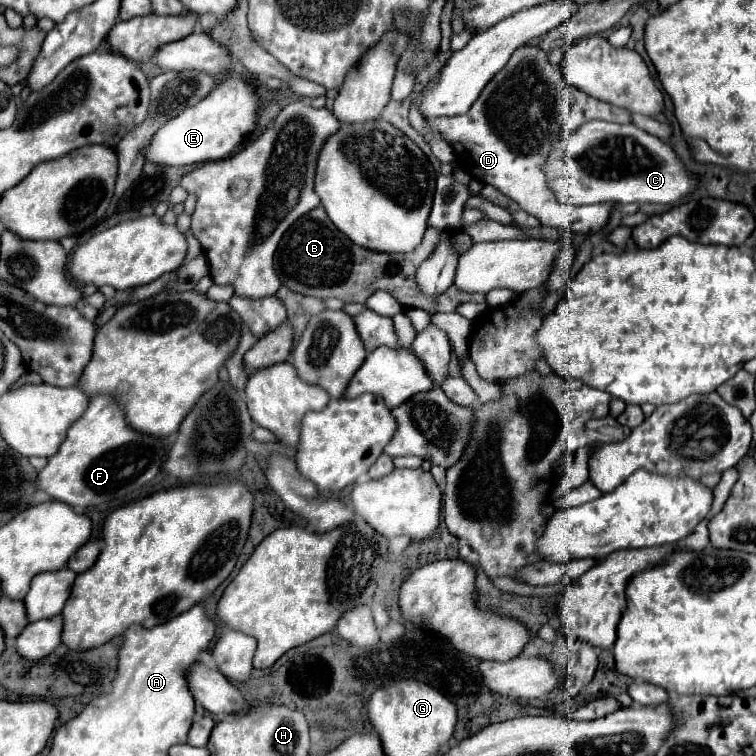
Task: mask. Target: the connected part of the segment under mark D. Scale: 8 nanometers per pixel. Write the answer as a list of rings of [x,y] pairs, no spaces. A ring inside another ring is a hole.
[[[522,46],[484,86],[484,92],[466,114],[426,120],[426,130],[430,136],[438,134],[452,146],[456,164],[474,180],[496,186],[504,196],[512,198],[544,226],[588,234],[598,232],[606,224],[612,204],[566,206],[554,198],[554,192],[548,190],[546,176],[542,172],[542,164],[556,138],[568,128],[578,128],[588,120],[628,124],[630,114],[602,100],[594,100],[592,96],[586,96],[586,92],[566,84],[560,74],[560,66],[552,66],[546,52],[536,46]]]

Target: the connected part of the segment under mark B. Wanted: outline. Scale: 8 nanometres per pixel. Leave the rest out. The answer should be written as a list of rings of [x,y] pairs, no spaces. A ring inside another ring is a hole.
[[[322,206],[310,210],[306,216],[298,218],[288,232],[282,236],[278,250],[274,254],[274,268],[284,286],[294,292],[316,296],[316,298],[340,298],[344,302],[360,302],[364,304],[368,296],[376,290],[390,292],[402,306],[406,308],[422,308],[426,312],[454,312],[458,304],[464,302],[486,302],[484,294],[458,292],[454,284],[438,296],[438,300],[430,300],[430,296],[422,296],[416,286],[416,270],[426,256],[438,246],[438,232],[428,228],[424,240],[418,248],[408,254],[400,252],[374,252],[354,244],[348,236],[344,236],[328,218]]]

